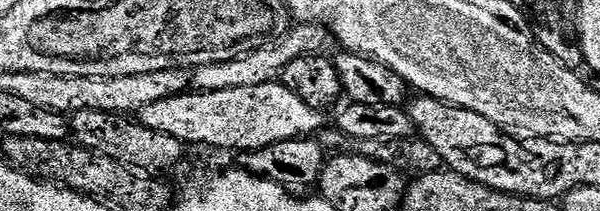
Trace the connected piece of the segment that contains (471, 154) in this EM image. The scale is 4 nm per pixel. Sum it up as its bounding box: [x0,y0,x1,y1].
[407,96,506,192]

